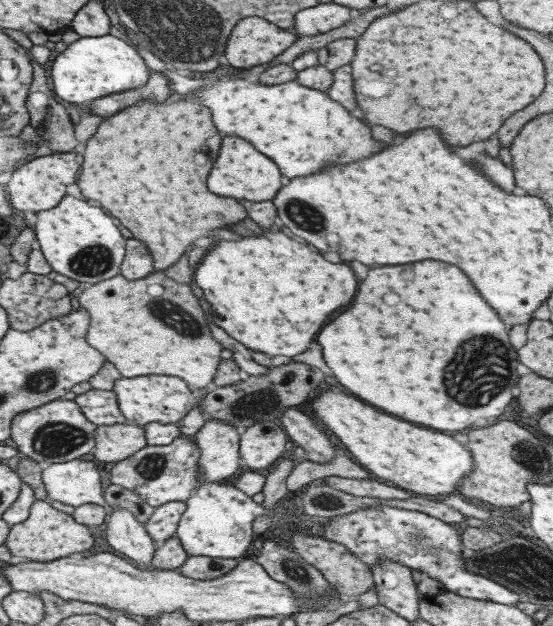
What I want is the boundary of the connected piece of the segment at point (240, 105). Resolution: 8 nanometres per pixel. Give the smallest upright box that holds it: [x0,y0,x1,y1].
[134,42,378,178]

